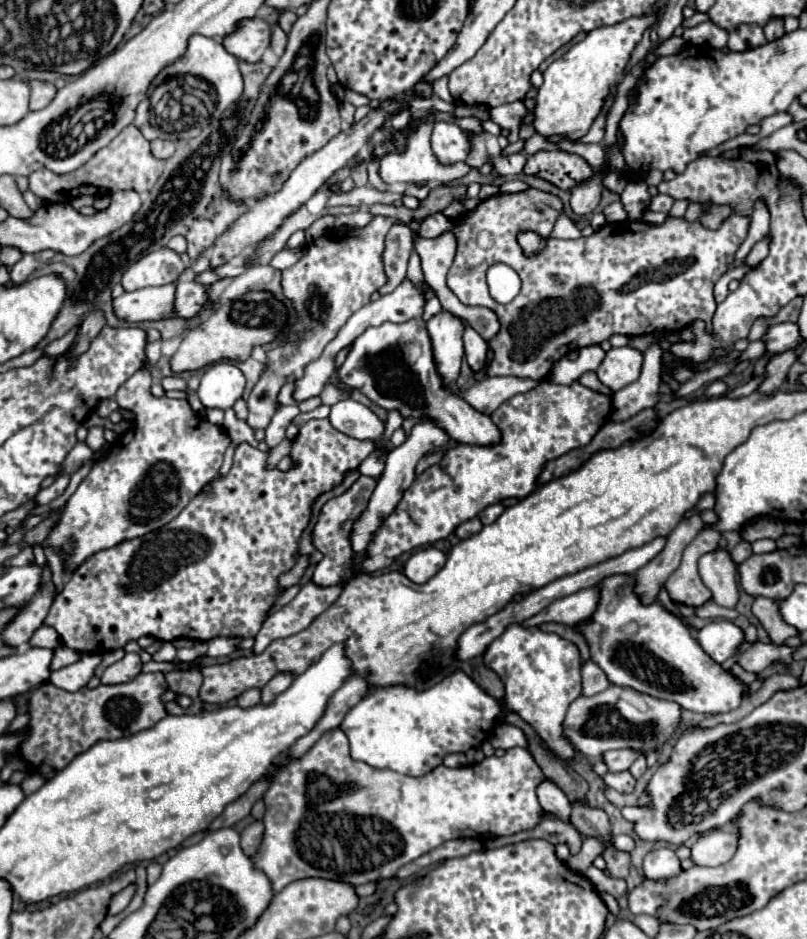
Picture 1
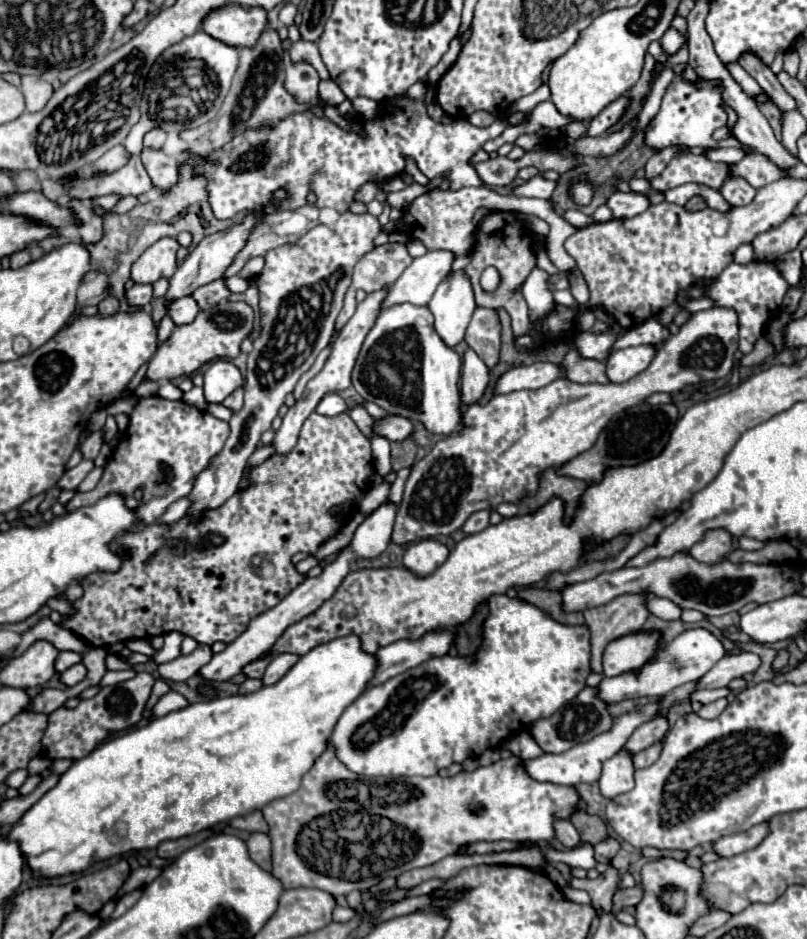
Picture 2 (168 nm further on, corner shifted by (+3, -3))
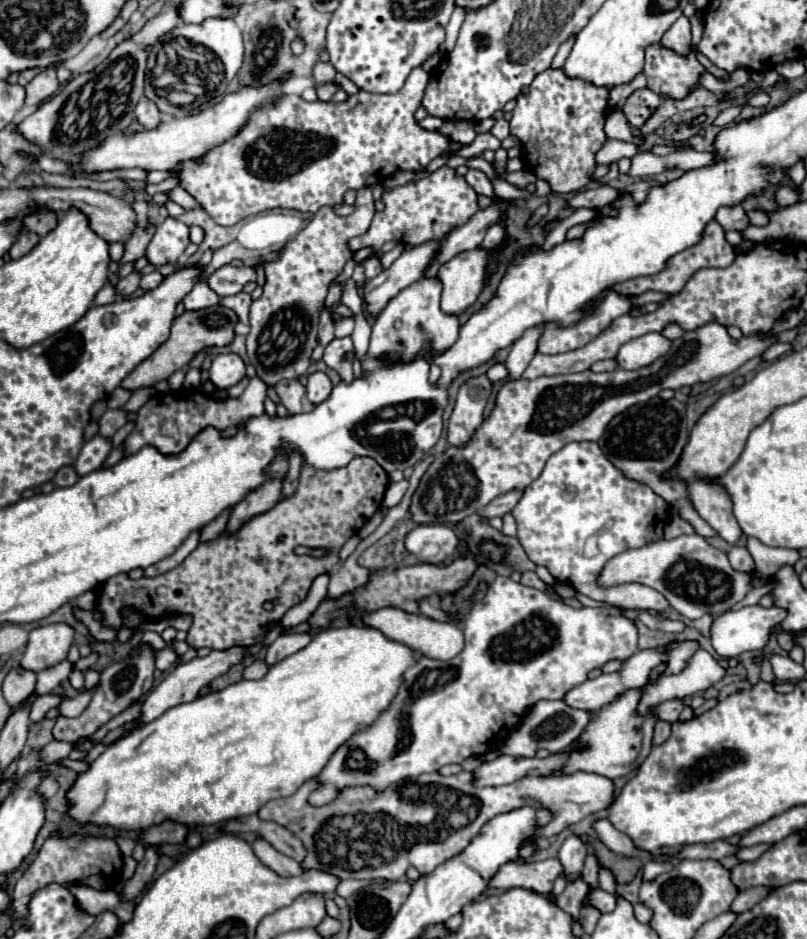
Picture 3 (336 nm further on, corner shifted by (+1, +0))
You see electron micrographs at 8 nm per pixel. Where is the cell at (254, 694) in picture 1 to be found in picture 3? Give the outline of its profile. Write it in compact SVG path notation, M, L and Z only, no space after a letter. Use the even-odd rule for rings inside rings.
M254 659L250 665L246 665L244 669L244 677L246 679L262 679L268 673L268 665L264 659Z

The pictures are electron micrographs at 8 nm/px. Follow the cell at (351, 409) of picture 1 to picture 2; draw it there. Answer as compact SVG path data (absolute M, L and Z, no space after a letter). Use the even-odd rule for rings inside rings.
M338 394L324 396L324 400L316 408L316 412L324 414L324 416L336 416L336 414L342 414L344 410L350 410L350 406Z

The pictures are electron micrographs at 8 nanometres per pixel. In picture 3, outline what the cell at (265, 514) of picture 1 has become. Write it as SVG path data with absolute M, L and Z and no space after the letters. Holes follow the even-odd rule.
M356 457L356 459L350 461L348 467L344 467L344 469L334 469L334 471L316 471L316 469L312 469L312 467L304 467L304 469L302 469L302 475L300 475L300 485L298 485L298 489L296 489L296 493L294 493L292 497L280 499L270 511L266 511L266 513L262 513L262 515L256 515L256 517L250 519L238 533L232 533L232 535L222 533L218 539L214 539L214 541L210 541L210 543L200 543L200 545L198 545L178 567L174 567L172 571L162 573L162 575L156 575L156 577L142 577L142 579L138 579L138 581L132 581L128 575L116 575L116 577L108 579L108 581L104 583L104 587L102 587L102 591L100 591L100 597L98 597L98 609L104 613L102 623L120 629L120 627L122 627L120 609L126 607L128 603L130 603L132 607L140 609L140 613L144 613L148 621L158 621L158 619L162 619L166 613L190 613L190 615L194 617L194 623L192 623L192 627L190 627L190 631L188 631L188 639L186 639L186 643L188 643L190 647L194 647L194 649L208 647L208 649L216 649L216 651L226 651L226 649L230 649L230 647L242 647L244 653L246 653L246 657L252 657L252 655L256 655L256 653L262 649L264 635L266 635L266 631L270 629L270 625L272 625L274 621L278 621L290 607L302 603L302 601L306 599L310 587L312 587L312 581L314 581L318 575L322 575L322 573L330 573L332 567L340 561L338 553L340 553L342 545L344 545L352 535L356 535L356 533L360 531L360 527L364 525L364 521L368 521L368 519L376 513L376 509L378 509L380 503L382 503L382 497L384 497L386 487L388 487L388 473L386 473L374 459L370 459L370 457ZM298 545L322 547L322 549L328 549L328 555L322 557L322 559L314 559L314 557L310 557L310 555L296 555L294 549L296 549ZM266 599L276 599L276 607L274 607L272 611L266 611L266 609L264 609L264 601L266 601Z

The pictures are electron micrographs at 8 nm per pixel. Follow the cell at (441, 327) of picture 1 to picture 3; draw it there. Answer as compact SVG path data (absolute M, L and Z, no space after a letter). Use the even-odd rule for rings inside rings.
M476 247L458 253L454 259L442 263L438 277L444 285L442 311L460 315L476 301L484 287L484 275L490 261L490 249Z

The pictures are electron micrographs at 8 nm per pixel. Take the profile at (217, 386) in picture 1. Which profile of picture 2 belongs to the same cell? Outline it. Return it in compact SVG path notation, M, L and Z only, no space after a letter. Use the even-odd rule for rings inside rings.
M216 360L204 372L204 398L206 402L224 402L242 384L242 374L232 362Z

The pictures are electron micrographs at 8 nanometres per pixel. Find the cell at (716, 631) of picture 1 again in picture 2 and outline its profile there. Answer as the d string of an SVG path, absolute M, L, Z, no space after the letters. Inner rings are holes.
M692 628L682 632L678 638L674 638L672 642L668 642L638 674L622 674L616 678L602 678L602 682L598 684L600 688L600 698L606 700L608 704L616 704L624 698L640 698L640 696L664 696L668 694L672 688L684 684L684 682L692 682L692 680L700 680L722 656L726 654L722 642L708 632L706 628Z

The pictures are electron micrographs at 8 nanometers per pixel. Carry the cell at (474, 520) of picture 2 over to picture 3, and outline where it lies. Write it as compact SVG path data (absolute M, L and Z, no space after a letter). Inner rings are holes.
M518 489L518 491L508 491L508 493L504 493L504 495L496 497L494 501L490 501L490 503L484 507L484 511L482 511L482 519L504 517L506 513L510 513L510 511L516 507L518 499L522 497L522 491L524 491L524 489Z

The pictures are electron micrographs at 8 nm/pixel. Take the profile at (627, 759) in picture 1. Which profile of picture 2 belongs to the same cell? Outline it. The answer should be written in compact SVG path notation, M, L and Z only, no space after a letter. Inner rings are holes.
M656 718L656 720L644 722L644 726L638 726L634 730L634 734L628 738L628 742L624 744L622 750L628 750L628 754L634 756L634 754L650 748L652 744L660 742L664 738L666 730L668 730L666 718Z

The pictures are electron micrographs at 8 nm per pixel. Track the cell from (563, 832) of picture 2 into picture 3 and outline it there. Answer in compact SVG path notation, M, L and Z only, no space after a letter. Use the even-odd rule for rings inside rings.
M568 837L558 853L558 859L562 863L562 875L566 881L576 881L582 873L582 863L586 859L586 847L578 837Z

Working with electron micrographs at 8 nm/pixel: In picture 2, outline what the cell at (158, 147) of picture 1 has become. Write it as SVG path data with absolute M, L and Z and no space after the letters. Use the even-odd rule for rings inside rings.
M154 128L152 132L148 132L144 136L144 148L152 148L152 150L160 150L166 142L166 132L160 128Z

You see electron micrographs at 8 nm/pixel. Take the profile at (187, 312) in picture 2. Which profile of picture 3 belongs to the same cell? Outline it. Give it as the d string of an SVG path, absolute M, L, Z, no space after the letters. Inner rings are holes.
M198 281L194 285L194 291L190 291L184 299L184 305L188 311L198 311L198 309L206 309L212 305L218 305L220 297L216 295L216 291L210 289L210 285L206 281Z

